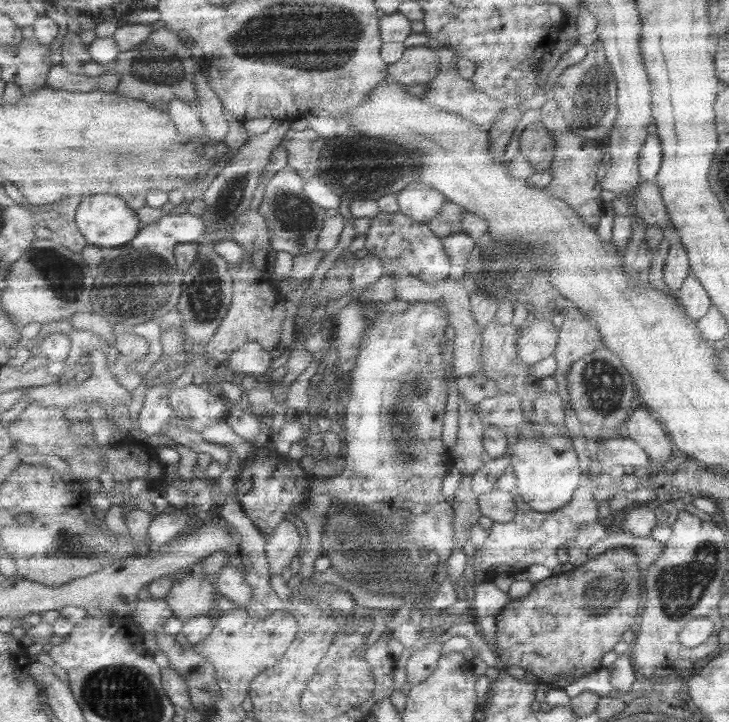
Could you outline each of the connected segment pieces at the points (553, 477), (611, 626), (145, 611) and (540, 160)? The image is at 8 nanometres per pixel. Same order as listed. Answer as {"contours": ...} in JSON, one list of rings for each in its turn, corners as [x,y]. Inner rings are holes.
{"contours":[[[[527,422],[527,430],[517,440],[511,440],[511,454],[509,458],[513,460],[513,468],[517,472],[517,492],[523,496],[523,500],[541,514],[553,514],[561,508],[565,508],[571,500],[575,490],[581,484],[579,476],[579,466],[577,466],[577,456],[573,452],[573,434],[567,432],[567,428],[561,426],[545,426],[545,424],[535,424]],[[533,426],[539,426],[539,430],[533,430]]],[[[609,548],[571,572],[539,582],[529,596],[507,604],[497,618],[495,654],[499,666],[523,668],[555,690],[601,672],[605,656],[623,650],[625,632],[635,632],[639,624],[643,588],[637,582],[643,582],[639,556],[625,548]]],[[[151,598],[151,600],[139,600],[137,602],[137,610],[133,614],[137,626],[141,628],[143,634],[155,634],[155,630],[161,630],[165,628],[167,620],[173,618],[173,610],[169,606],[167,600],[157,600],[157,598]]],[[[541,122],[527,126],[527,130],[521,134],[521,154],[527,158],[527,162],[531,162],[535,174],[551,170],[555,160],[555,142]]]]}

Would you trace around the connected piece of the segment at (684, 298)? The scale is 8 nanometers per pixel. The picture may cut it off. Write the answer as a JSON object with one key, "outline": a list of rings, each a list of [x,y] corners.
{"outline":[[[687,274],[687,278],[683,280],[683,284],[679,286],[675,298],[681,304],[681,308],[685,310],[685,314],[693,322],[697,322],[709,310],[709,306],[711,306],[711,300],[709,300],[705,288],[691,274]]]}

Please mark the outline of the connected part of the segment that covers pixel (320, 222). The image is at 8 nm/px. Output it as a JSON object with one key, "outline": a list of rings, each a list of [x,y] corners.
{"outline":[[[289,168],[279,172],[271,184],[267,186],[267,192],[263,196],[263,202],[259,206],[259,212],[269,220],[269,228],[273,234],[273,250],[275,252],[287,252],[291,256],[303,256],[317,250],[321,232],[329,220],[323,208],[315,206],[303,192],[303,180],[297,178],[297,174]]]}

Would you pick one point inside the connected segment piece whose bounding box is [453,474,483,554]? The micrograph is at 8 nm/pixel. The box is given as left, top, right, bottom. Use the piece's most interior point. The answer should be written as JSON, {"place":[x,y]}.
{"place":[467,510]}

